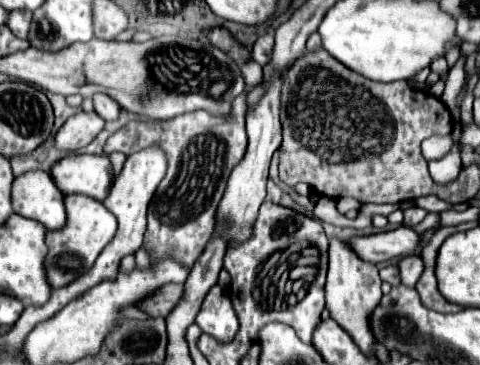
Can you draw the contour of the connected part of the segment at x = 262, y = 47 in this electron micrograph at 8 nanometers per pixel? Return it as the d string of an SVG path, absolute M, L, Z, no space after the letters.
M264 34L264 36L260 36L260 38L254 42L252 56L256 58L256 62L258 62L260 66L264 66L264 62L270 60L272 46L274 46L274 36L272 36L272 34Z

